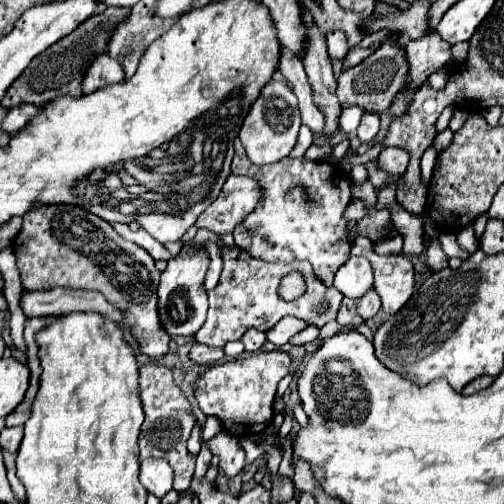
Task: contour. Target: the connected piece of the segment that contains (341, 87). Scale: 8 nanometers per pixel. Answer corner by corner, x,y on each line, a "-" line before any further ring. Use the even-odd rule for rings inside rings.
390,38
378,50
374,50
364,62
360,62
358,66
352,66
352,68
344,70
338,76
338,92
336,94
338,94
340,106
342,108
360,106
366,112
380,114
380,112
384,112
384,110
388,110
392,106
394,96
398,94
398,90
404,88
406,74
408,74
406,54
396,44
396,38

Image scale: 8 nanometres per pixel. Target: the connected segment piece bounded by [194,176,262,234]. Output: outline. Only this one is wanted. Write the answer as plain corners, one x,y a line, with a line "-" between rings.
230,176
220,192
220,196
198,216
196,228
206,228
214,234
224,234
224,230
234,230
258,204
262,192
252,178

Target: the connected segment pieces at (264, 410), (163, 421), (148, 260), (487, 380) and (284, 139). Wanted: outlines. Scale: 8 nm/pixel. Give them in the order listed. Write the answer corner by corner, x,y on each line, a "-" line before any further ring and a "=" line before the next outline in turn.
254,352
242,360
230,360
224,364
210,366
208,372
204,372
202,376
196,378
194,396
198,400
200,410
206,416
216,416
222,422
226,432
230,432
238,438
244,438
248,434
260,434
272,422
272,414
274,414
272,406
274,406
276,386
288,372
290,372
290,356
286,352
=
142,364
140,366
140,398
144,404
146,420
140,432
140,458
164,458
174,470
174,490
184,492
194,476
194,458
188,456
186,442
196,424
190,402
184,392
174,384
172,370
162,364
=
38,206
24,214
24,224
20,234
12,242
12,250
18,262
22,288
24,290
50,290
56,286
70,286
70,288
84,288
84,290
98,290
102,292
112,304
122,308
124,324
130,326
130,332
140,342
140,350
150,356
150,360
160,360
168,352
170,336
162,328
158,320
158,280
160,272
154,266
154,260
146,250
136,246
130,240
124,240
120,234
112,230
112,224
104,222
102,218
86,212
78,206
=
480,376
480,378
472,380
472,382
470,382
470,384
468,384
468,386
462,390
462,394
470,396
470,394
474,394
474,392
478,392
478,390
488,388
492,382
494,382
494,378
490,378
490,376
=
270,80
260,90
260,96
254,100
254,104
250,106
238,138
250,162
254,162
256,166
264,166
264,164
278,162
290,154
290,150
296,144
298,130
300,130
300,112
298,112
298,102
294,92
286,86
286,82

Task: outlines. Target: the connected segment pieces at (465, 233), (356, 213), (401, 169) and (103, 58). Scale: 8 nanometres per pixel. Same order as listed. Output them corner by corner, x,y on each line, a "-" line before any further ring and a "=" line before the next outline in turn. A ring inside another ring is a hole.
470,224
470,226
464,226
464,228
456,234
456,238
458,238
460,248
464,248
464,250
468,250
468,252
474,252
474,250
478,248
478,240
476,240
476,236
474,236
472,224
=
352,200
350,206
348,206
348,210
346,210
346,218
348,218
350,222
358,222
358,220
364,218
366,214
368,214
368,212
366,212
366,206
364,206
362,200
=
384,148
378,156
378,166
382,170
390,170
390,174
404,174
408,166
408,152
402,148
=
100,54
98,58
94,58
94,62
90,62
90,66
84,74
82,90
84,90
84,94
90,94
98,88
118,84
122,80
124,80
122,64
114,58
110,58
108,54

